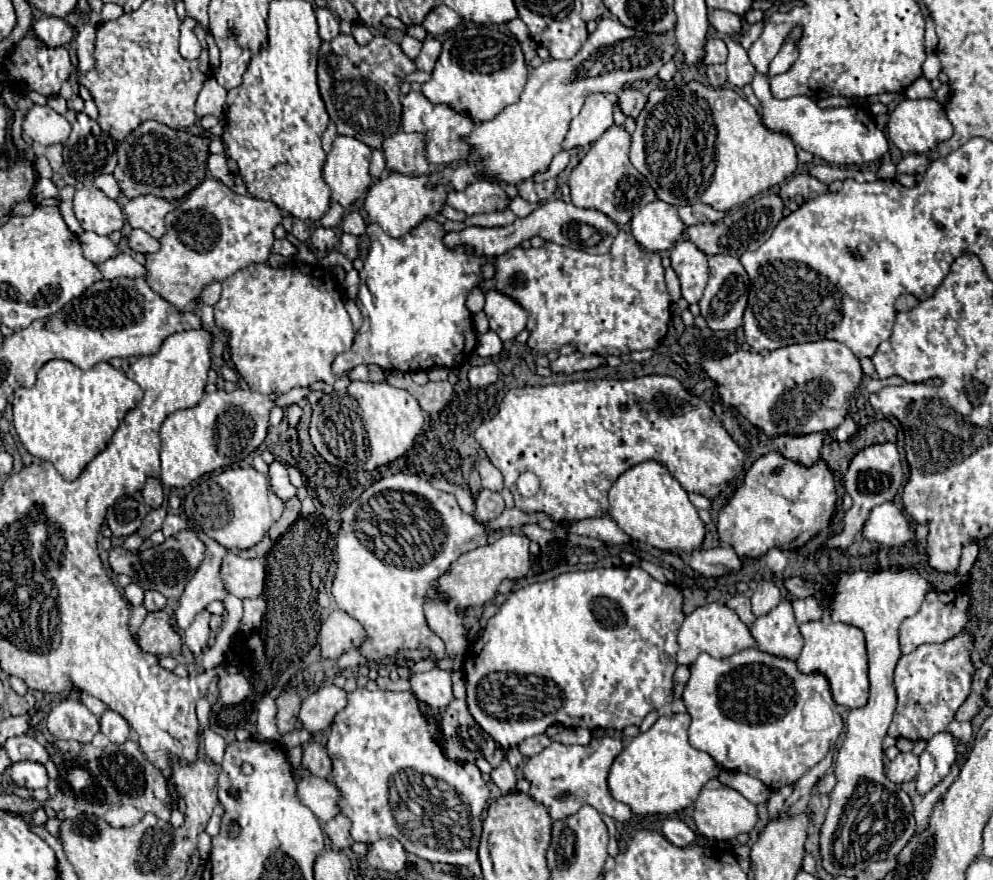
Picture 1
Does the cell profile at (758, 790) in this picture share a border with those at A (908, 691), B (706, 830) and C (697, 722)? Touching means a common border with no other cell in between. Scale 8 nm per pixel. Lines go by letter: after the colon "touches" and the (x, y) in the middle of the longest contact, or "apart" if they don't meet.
A: apart
B: touches (736, 790)
C: touches (751, 777)

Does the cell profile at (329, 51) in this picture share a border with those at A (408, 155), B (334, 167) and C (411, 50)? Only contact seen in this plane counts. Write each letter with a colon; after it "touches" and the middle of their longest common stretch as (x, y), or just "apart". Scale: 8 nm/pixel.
A: touches (387, 137)
B: touches (357, 139)
C: touches (404, 53)

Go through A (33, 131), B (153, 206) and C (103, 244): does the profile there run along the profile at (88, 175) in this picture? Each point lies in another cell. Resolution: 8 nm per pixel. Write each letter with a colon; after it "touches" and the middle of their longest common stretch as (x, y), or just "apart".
A: touches (69, 134)
B: apart
C: apart

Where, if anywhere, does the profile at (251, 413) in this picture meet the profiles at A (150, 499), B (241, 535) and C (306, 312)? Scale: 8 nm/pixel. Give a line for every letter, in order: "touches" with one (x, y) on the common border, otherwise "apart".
A: touches (161, 482)
B: touches (230, 467)
C: touches (293, 388)

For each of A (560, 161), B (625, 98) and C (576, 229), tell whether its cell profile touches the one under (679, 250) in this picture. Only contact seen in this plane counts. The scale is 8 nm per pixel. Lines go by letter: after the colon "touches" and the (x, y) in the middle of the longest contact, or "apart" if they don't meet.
A: apart
B: apart
C: apart

